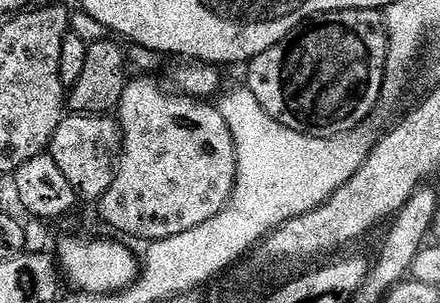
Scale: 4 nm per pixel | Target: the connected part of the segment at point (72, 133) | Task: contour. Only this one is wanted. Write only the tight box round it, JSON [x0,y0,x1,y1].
[47,114,121,201]

